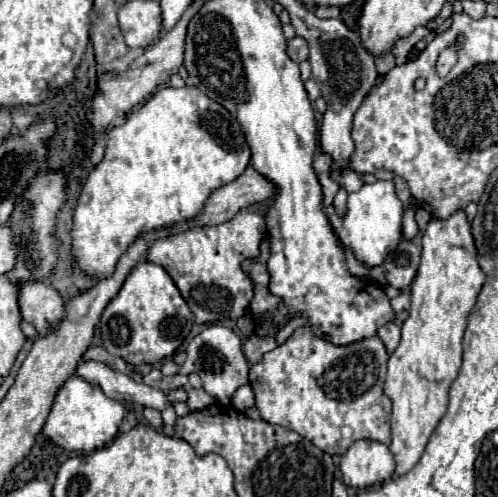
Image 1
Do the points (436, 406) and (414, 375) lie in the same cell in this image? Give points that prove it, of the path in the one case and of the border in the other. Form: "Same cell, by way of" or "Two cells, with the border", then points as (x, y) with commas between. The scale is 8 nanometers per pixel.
Same cell, by way of (431, 393)

